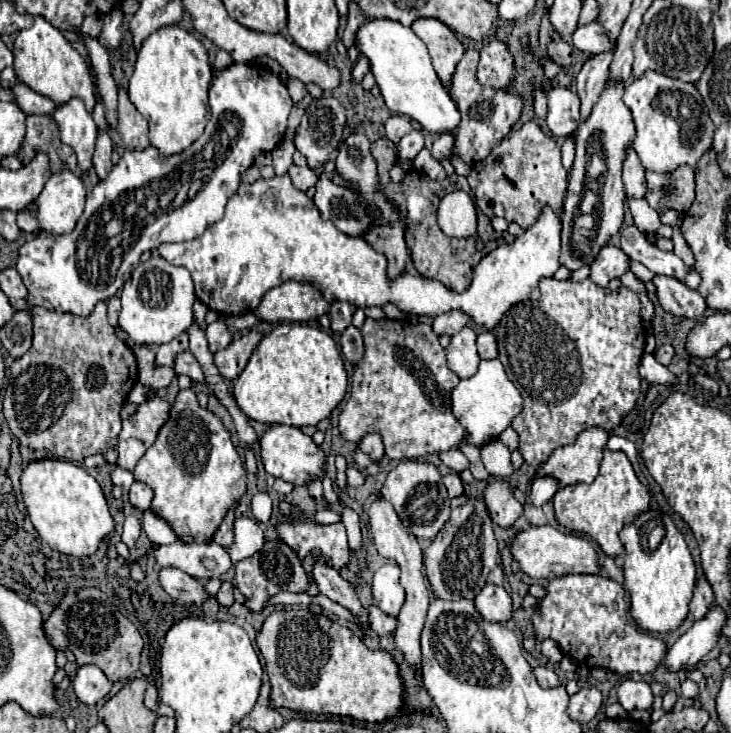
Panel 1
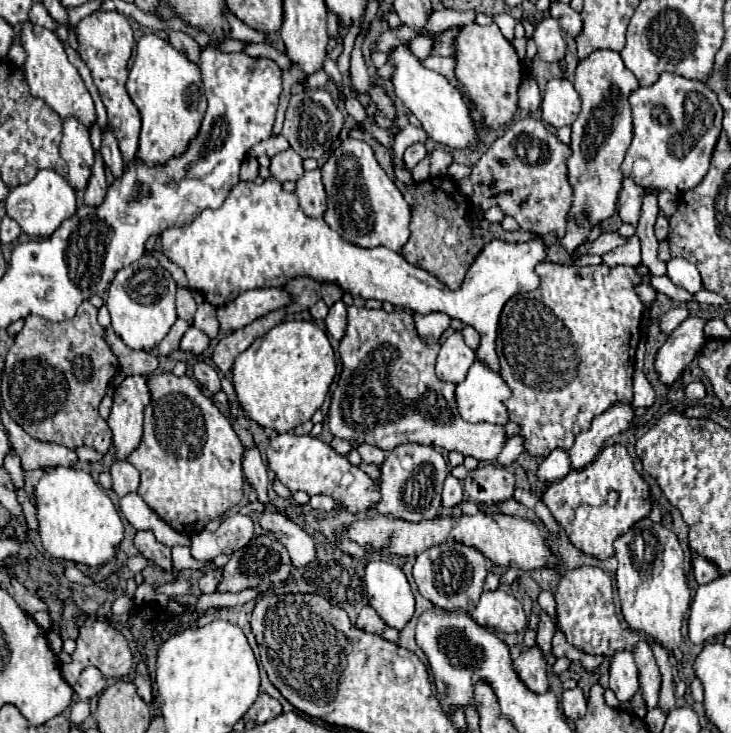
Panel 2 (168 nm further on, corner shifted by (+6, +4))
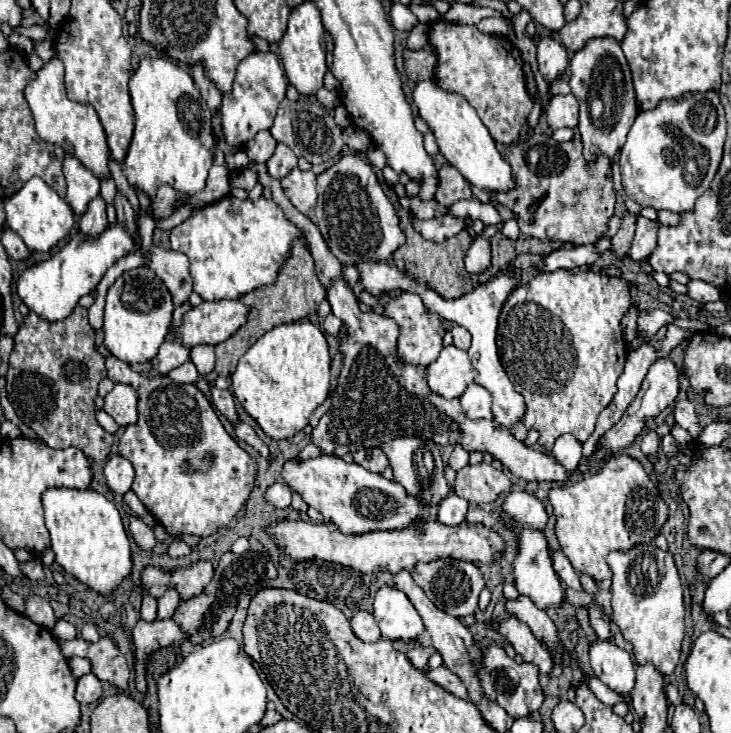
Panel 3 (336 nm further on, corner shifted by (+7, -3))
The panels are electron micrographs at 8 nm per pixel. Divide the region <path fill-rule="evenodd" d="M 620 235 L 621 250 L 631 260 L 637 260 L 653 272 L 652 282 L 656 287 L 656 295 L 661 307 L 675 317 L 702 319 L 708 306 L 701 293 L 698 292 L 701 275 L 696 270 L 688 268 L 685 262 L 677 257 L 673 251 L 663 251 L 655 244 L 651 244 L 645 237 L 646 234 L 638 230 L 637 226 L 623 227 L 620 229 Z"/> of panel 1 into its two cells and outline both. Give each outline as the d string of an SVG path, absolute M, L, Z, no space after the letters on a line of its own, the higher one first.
M637 226L623 227L620 235L620 248L631 260L645 265L653 274L676 278L686 288L695 290L700 286L701 275L696 270L688 268L673 251L663 251L651 244Z
M654 274L652 282L656 287L658 302L666 312L675 317L702 319L708 309L698 289L684 287L676 278Z

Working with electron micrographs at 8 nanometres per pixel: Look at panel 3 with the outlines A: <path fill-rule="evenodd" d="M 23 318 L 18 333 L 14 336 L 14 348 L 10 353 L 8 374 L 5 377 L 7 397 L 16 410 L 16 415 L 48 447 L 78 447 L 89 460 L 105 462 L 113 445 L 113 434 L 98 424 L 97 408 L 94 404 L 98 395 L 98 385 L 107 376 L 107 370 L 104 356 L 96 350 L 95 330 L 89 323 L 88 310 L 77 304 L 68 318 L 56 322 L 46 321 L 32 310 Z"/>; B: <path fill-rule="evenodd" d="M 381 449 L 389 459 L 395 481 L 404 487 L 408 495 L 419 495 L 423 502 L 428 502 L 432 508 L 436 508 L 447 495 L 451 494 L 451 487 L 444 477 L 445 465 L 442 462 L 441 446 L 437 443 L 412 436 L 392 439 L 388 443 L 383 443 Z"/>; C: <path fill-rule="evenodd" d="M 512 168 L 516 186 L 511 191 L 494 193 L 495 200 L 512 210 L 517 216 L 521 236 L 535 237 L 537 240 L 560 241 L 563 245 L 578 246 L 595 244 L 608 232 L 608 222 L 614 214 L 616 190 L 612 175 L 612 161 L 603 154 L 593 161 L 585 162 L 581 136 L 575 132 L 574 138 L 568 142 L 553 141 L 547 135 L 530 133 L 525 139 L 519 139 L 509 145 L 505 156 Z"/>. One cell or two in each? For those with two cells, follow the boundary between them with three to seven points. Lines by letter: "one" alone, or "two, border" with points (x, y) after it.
A: one
B: one
C: one

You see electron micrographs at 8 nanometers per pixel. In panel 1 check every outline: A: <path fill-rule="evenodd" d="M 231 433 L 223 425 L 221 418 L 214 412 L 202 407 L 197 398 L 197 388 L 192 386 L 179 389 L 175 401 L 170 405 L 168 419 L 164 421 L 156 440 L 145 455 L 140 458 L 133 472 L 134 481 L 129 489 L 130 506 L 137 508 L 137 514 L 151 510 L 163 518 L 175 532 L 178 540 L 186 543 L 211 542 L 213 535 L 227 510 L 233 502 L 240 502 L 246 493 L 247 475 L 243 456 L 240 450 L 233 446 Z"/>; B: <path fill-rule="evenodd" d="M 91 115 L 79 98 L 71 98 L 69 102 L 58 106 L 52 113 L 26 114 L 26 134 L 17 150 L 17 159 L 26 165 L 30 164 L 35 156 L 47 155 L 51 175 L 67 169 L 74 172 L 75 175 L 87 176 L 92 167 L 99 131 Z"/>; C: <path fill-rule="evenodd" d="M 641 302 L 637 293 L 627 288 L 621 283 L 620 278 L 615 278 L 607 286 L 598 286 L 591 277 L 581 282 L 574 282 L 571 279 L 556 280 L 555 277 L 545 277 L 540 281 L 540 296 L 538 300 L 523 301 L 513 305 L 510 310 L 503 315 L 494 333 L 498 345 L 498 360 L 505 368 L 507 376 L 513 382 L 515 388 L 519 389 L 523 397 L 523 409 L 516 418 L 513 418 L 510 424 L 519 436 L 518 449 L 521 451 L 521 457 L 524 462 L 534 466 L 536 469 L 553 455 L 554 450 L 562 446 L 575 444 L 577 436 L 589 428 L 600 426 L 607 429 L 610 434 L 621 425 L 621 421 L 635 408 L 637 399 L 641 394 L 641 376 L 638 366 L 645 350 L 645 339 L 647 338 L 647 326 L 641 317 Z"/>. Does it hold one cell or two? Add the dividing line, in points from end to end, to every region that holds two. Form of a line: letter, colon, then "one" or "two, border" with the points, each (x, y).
A: two, border (135, 479), (141, 480), (151, 489), (153, 494), (150, 500), (150, 509)
B: two, border (52, 113), (51, 116), (58, 127), (60, 139), (73, 150), (81, 174)
C: one

